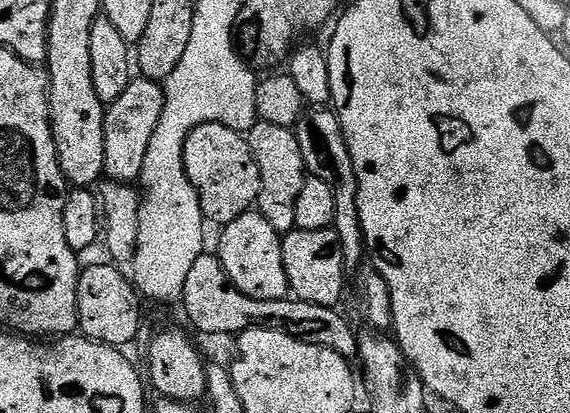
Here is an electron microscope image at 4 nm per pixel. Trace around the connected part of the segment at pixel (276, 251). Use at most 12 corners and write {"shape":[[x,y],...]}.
{"shape":[[256,209],[220,228],[215,254],[247,297],[290,294],[282,236]]}

